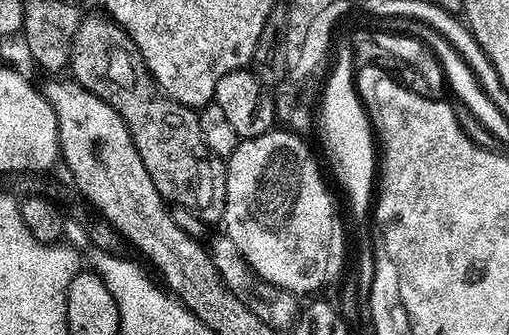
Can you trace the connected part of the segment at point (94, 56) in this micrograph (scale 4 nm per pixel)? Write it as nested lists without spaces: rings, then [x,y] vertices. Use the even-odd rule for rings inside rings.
[[[84,16],[71,48],[69,73],[93,95],[105,99],[126,121],[133,143],[164,202],[180,204],[208,223],[223,220],[227,198],[227,166],[201,139],[199,114],[165,97],[151,78],[141,51],[122,27],[106,16]]]

